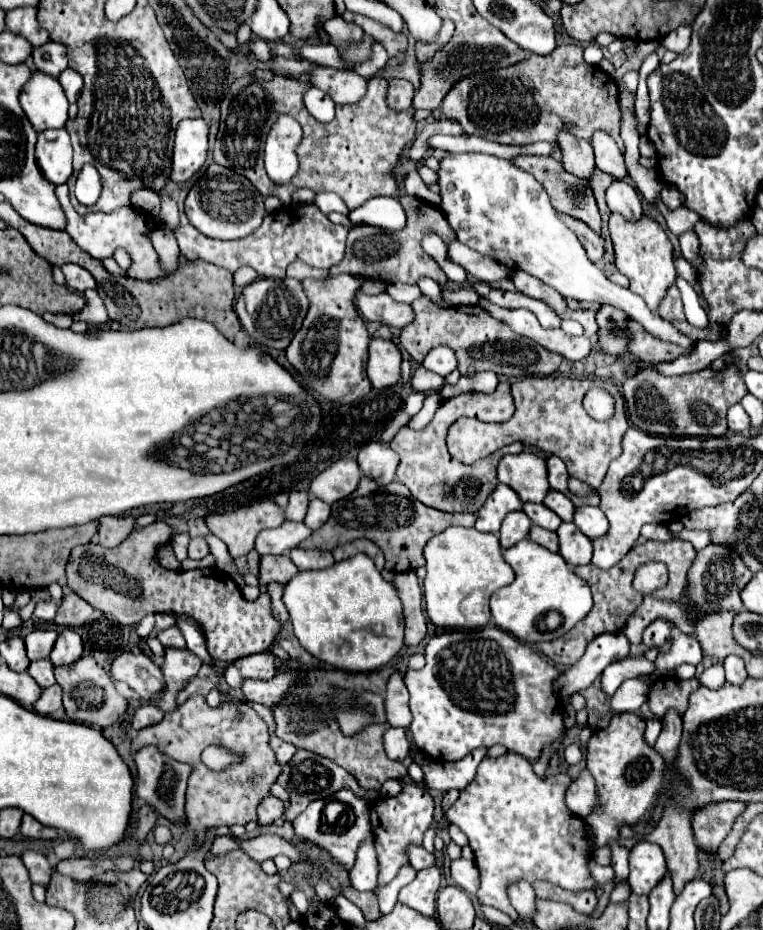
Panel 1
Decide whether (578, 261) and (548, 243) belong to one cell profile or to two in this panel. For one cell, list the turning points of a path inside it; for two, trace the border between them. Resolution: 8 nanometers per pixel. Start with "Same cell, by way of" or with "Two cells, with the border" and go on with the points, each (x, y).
Same cell, by way of (563, 252)

